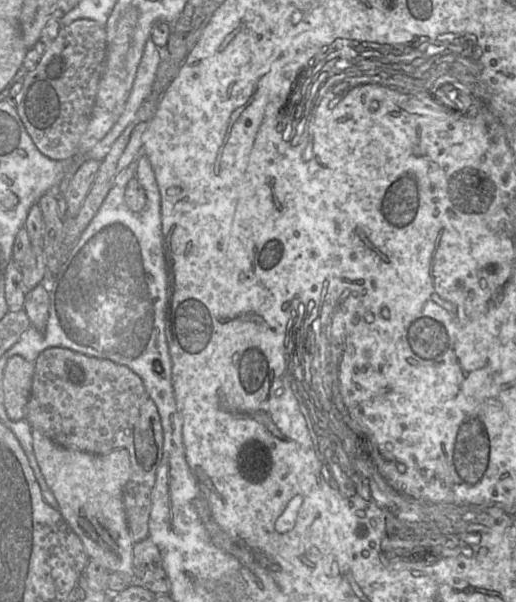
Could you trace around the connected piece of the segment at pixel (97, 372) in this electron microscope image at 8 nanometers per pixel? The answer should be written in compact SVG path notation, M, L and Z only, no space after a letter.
M51 347L39 354L25 419L55 443L92 454L124 448L129 453L130 477L123 502L134 543L149 535L151 495L163 456L163 430L156 405L143 383L124 365L90 357L67 348Z

